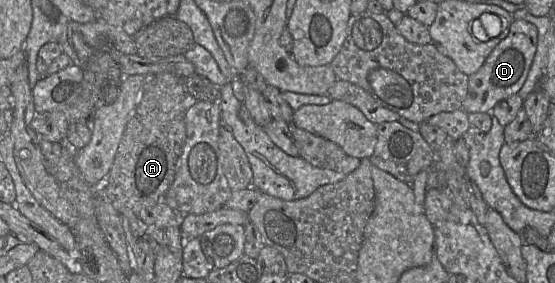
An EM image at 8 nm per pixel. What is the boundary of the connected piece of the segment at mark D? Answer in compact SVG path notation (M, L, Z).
M513 20L508 35L502 39L485 59L477 72L468 76L467 92L461 109L468 113L490 113L495 105L523 86L533 62L538 43L537 27L525 20Z

